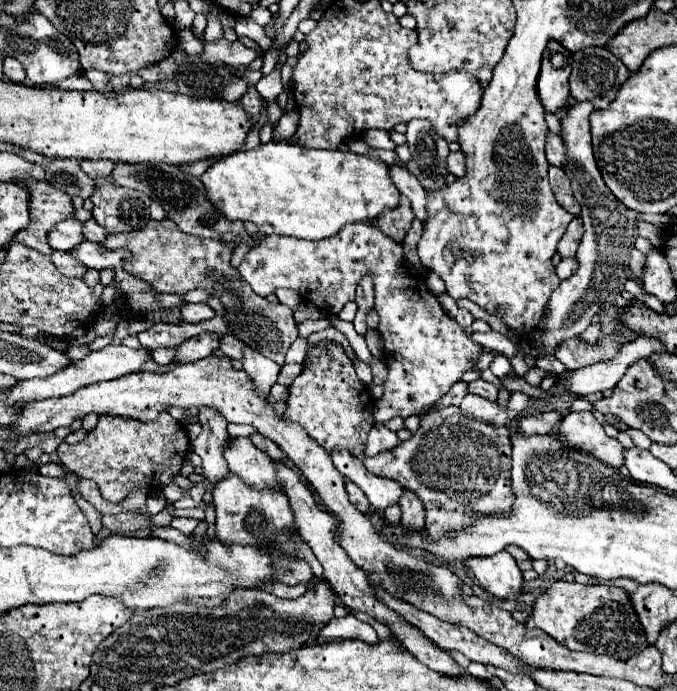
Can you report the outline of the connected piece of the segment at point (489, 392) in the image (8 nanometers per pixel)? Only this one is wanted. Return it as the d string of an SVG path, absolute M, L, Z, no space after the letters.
M475 380L475 382L469 382L469 392L471 394L477 394L477 396L481 396L481 398L485 398L485 400L491 400L491 402L495 402L497 400L497 394L499 394L499 388L495 386L495 384L491 384L491 382L485 382L485 380Z

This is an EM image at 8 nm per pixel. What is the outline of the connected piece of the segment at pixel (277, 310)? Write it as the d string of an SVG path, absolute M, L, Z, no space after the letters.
M169 218L159 222L149 220L143 230L135 230L129 234L109 234L107 240L103 240L103 246L109 250L129 250L131 258L123 264L123 270L135 278L143 278L157 292L185 294L193 288L207 290L211 296L219 298L225 304L225 316L229 318L229 326L239 340L271 358L275 364L285 364L285 354L299 336L293 310L285 304L271 304L263 296L251 292L249 284L243 282L239 272L229 264L233 254L231 246L225 246L219 240L189 236L181 232Z

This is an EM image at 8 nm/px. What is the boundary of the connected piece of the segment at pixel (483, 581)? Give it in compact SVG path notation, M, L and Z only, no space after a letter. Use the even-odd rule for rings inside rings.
M499 552L493 556L477 556L465 560L467 572L493 596L511 598L521 594L523 576L509 552Z

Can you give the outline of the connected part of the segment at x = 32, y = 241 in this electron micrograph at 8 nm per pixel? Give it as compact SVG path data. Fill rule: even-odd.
M13 180L17 184L25 184L29 190L29 212L31 212L31 224L23 228L23 232L17 232L15 240L17 244L29 246L45 256L49 256L51 246L47 244L47 232L61 220L73 216L71 196L65 192L59 192L49 182L41 180Z

